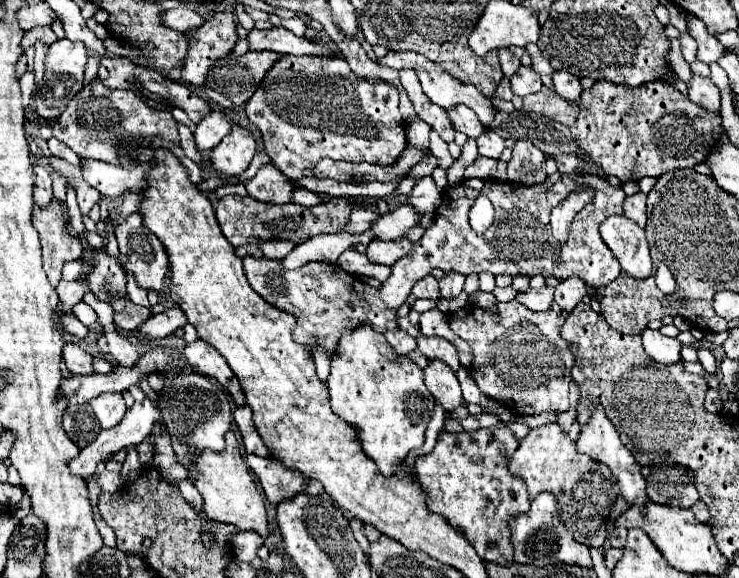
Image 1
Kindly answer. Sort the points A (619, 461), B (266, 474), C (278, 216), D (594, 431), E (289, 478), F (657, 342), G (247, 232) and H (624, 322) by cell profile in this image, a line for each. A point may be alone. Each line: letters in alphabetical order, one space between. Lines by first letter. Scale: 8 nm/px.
A D
B E
C G
F
H

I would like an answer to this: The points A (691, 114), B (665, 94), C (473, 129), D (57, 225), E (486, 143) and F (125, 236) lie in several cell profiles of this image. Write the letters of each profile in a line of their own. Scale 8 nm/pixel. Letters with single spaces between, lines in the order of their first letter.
A B
C
D
E
F

